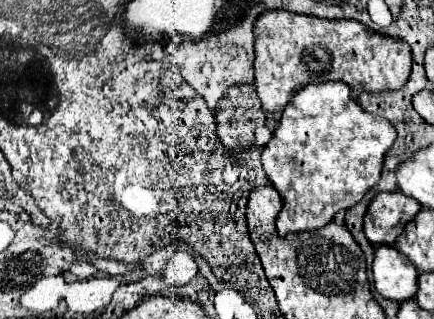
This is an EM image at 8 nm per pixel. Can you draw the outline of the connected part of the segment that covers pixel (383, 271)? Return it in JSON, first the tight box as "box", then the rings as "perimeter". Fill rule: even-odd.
{"box":[372,247,418,303],"perimeter":[[[376,247],[372,273],[376,291],[382,297],[398,303],[414,299],[414,291],[418,291],[418,269],[398,249]]]}

